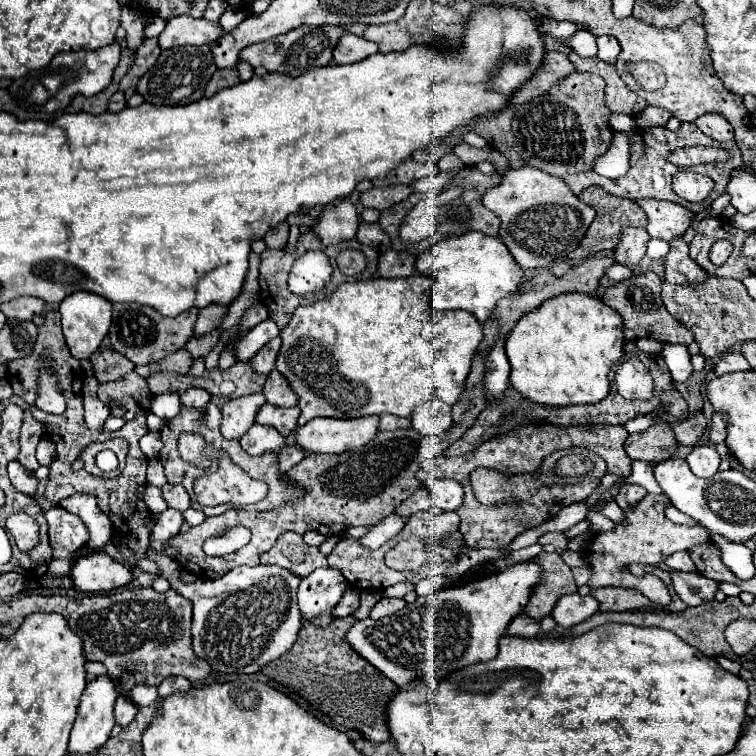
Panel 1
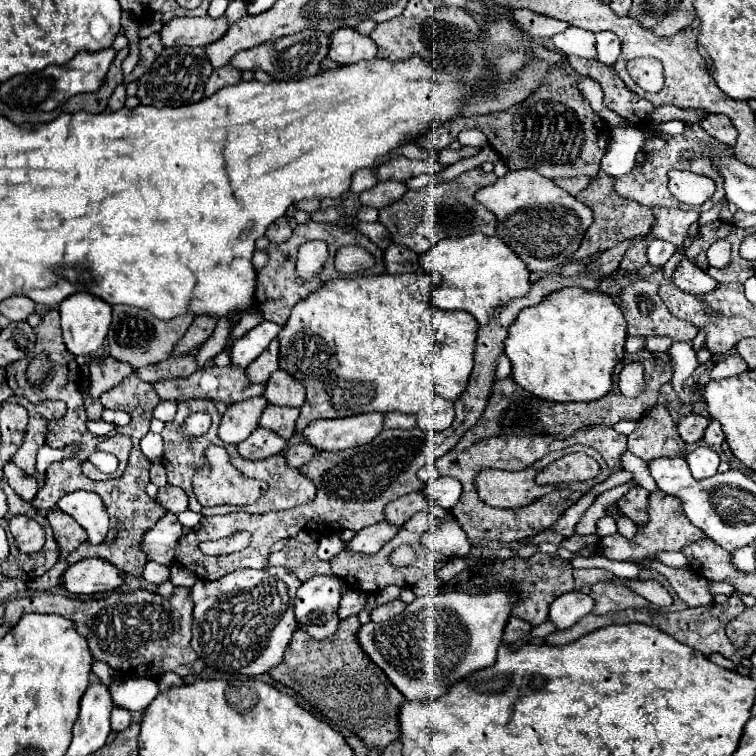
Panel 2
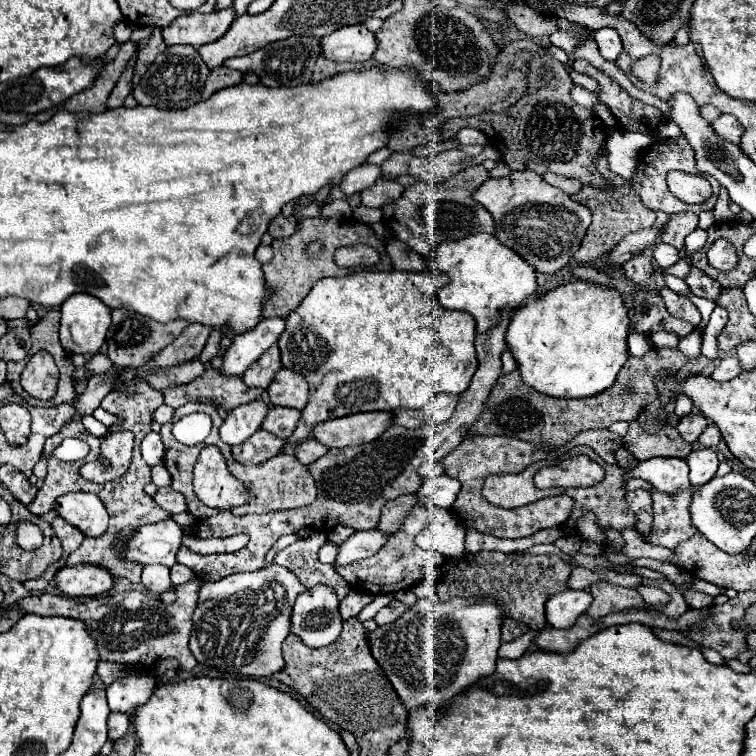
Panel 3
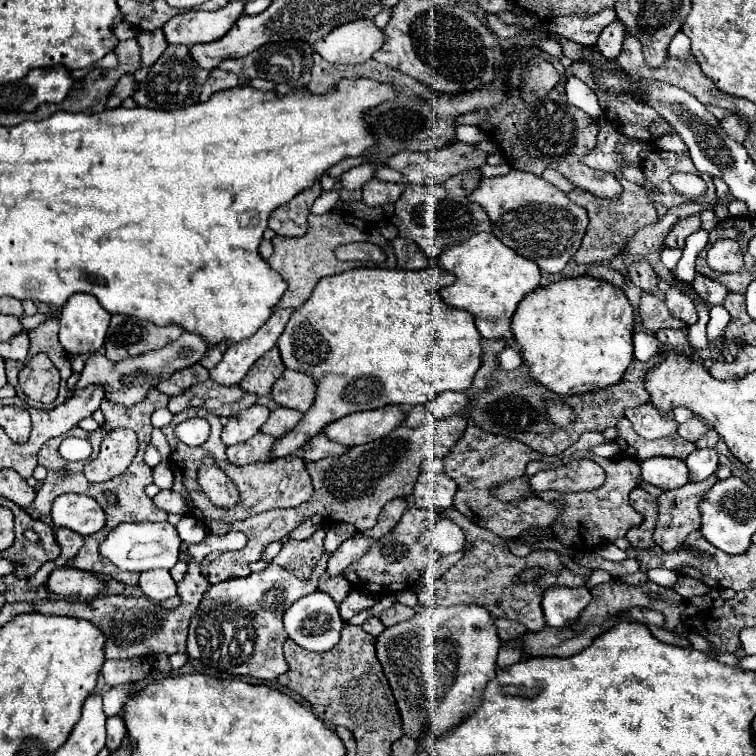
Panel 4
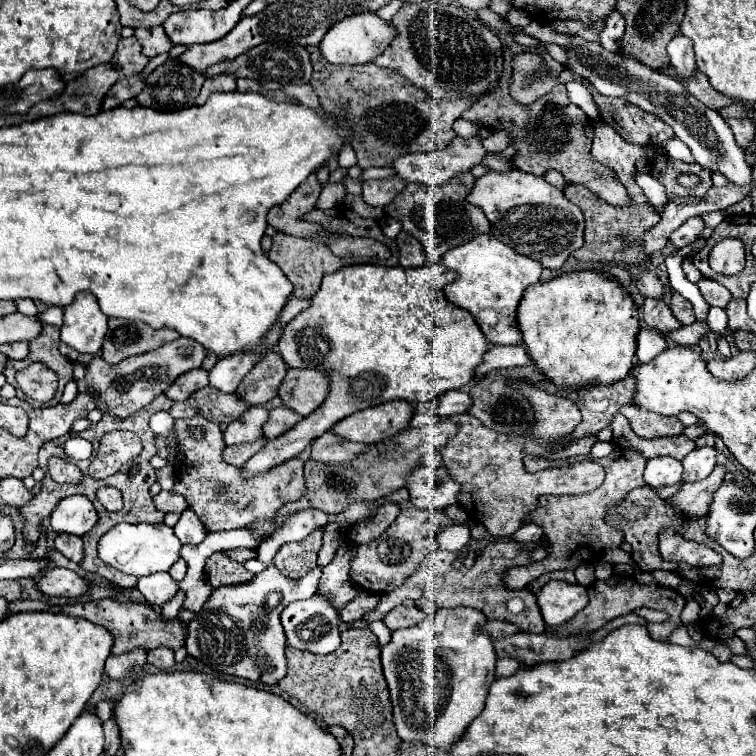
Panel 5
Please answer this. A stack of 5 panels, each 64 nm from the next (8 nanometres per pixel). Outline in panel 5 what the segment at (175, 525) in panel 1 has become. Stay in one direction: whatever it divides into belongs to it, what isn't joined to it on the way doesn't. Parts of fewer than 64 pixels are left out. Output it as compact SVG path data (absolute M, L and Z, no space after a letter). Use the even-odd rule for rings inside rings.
M118 524L110 532L106 532L98 542L98 556L124 574L132 574L136 578L148 576L160 570L170 570L172 564L180 558L180 540L176 538L170 526L162 524Z

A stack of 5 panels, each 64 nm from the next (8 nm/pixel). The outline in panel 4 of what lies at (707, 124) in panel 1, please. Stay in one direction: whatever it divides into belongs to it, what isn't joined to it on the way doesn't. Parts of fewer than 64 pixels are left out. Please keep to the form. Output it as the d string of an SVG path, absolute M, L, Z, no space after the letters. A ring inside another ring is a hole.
M726 116L724 120L720 120L720 126L736 142L744 142L744 138L748 134L748 124L742 118L738 118L738 116Z

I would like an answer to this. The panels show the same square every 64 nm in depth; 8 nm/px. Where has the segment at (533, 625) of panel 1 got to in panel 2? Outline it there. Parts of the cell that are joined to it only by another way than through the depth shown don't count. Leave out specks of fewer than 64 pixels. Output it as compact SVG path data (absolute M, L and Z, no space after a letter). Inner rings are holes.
M510 616L508 624L504 628L504 642L508 642L508 644L514 640L518 642L518 640L530 636L530 630L532 630L532 624L528 624L526 620L520 620L516 616Z

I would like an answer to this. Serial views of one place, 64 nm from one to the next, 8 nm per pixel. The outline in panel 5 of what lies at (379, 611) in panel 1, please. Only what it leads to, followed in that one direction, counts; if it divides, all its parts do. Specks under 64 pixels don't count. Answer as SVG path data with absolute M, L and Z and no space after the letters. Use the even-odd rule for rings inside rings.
M396 606L396 608L392 608L392 612L388 612L388 616L384 618L384 624L390 630L398 630L398 628L404 628L404 626L414 626L424 618L426 618L424 612L420 608L416 608L416 606L414 608Z

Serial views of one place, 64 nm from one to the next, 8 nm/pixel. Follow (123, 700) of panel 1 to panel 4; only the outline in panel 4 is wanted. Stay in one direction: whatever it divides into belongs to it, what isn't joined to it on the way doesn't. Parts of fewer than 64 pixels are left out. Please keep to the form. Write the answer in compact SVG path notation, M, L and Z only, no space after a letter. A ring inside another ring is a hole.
M118 714L118 716L110 716L108 722L106 722L106 730L108 730L108 738L106 738L106 746L112 750L116 750L124 736L126 736L126 724L124 724L124 718Z

